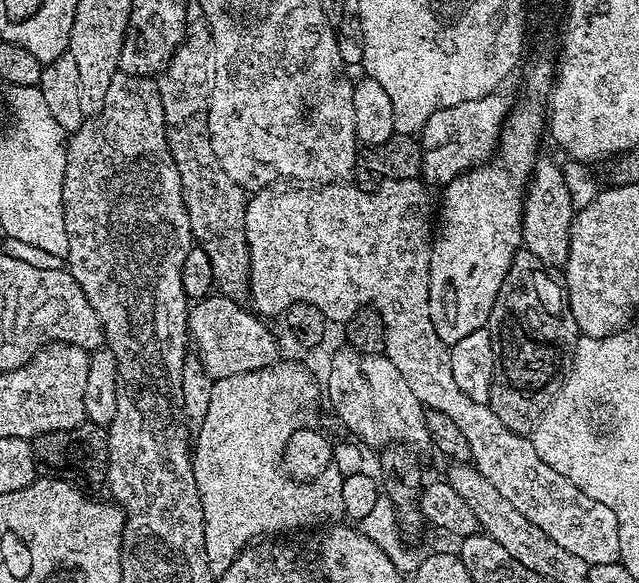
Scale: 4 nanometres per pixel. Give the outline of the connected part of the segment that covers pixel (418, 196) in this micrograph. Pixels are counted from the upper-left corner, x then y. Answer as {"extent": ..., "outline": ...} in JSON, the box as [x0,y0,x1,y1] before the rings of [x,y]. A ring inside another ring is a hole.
{"extent":[245,179,621,565],"outline":[[[388,179],[374,189],[356,185],[351,181],[344,181],[322,185],[268,185],[256,190],[247,200],[247,212],[245,213],[245,237],[251,258],[249,300],[251,299],[252,304],[250,303],[250,306],[260,316],[268,317],[267,315],[282,316],[293,305],[308,303],[321,309],[321,313],[332,324],[339,323],[339,325],[347,324],[362,307],[374,307],[385,325],[385,354],[387,358],[393,361],[393,365],[397,365],[401,377],[405,377],[409,389],[413,389],[417,401],[421,401],[424,408],[440,411],[445,413],[445,417],[453,417],[453,421],[457,421],[457,426],[460,427],[461,433],[465,433],[465,438],[469,440],[471,446],[470,462],[482,473],[485,481],[489,481],[489,485],[493,485],[493,489],[497,489],[497,493],[501,493],[501,497],[505,497],[505,501],[509,501],[509,505],[513,505],[513,509],[517,509],[517,513],[529,517],[529,521],[533,521],[533,525],[537,525],[537,529],[545,529],[545,533],[549,533],[549,537],[553,537],[553,541],[557,541],[557,545],[561,545],[561,549],[569,549],[569,553],[581,557],[581,561],[585,561],[589,565],[618,563],[621,553],[621,537],[617,529],[617,513],[613,513],[613,509],[609,509],[609,505],[601,505],[601,501],[593,501],[593,497],[581,493],[581,489],[577,489],[577,485],[573,485],[565,477],[561,477],[561,473],[557,473],[557,469],[549,469],[549,465],[545,465],[545,461],[541,461],[541,457],[537,457],[537,449],[533,449],[530,438],[526,435],[513,433],[513,429],[509,429],[509,425],[505,425],[505,421],[501,421],[501,417],[497,417],[497,413],[493,413],[490,405],[481,401],[473,401],[473,397],[461,393],[461,388],[458,387],[457,380],[453,377],[453,365],[448,344],[443,343],[441,337],[437,337],[437,329],[433,329],[433,321],[429,315],[429,261],[431,260],[433,242],[433,207],[431,211],[431,195],[426,190],[430,191],[419,179]]]}

